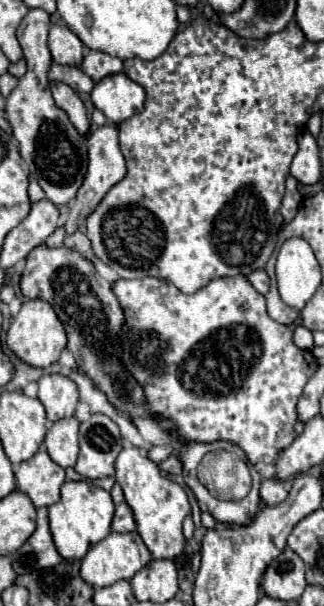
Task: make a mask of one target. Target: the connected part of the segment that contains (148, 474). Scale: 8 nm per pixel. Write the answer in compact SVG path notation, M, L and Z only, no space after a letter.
M125 445L115 461L115 477L125 493L125 501L133 511L137 533L151 551L153 559L175 559L185 549L183 537L183 519L191 513L191 505L187 501L185 491L171 479L163 477L157 469L157 463L149 461L143 451Z

